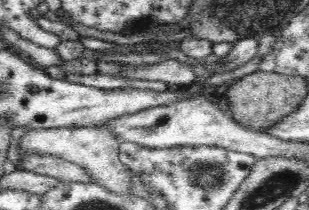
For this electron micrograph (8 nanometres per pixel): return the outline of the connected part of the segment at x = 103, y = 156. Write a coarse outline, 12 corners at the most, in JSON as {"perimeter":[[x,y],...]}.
{"perimeter":[[104,126],[29,130],[19,151],[84,168],[116,194],[132,172],[120,140]]}

